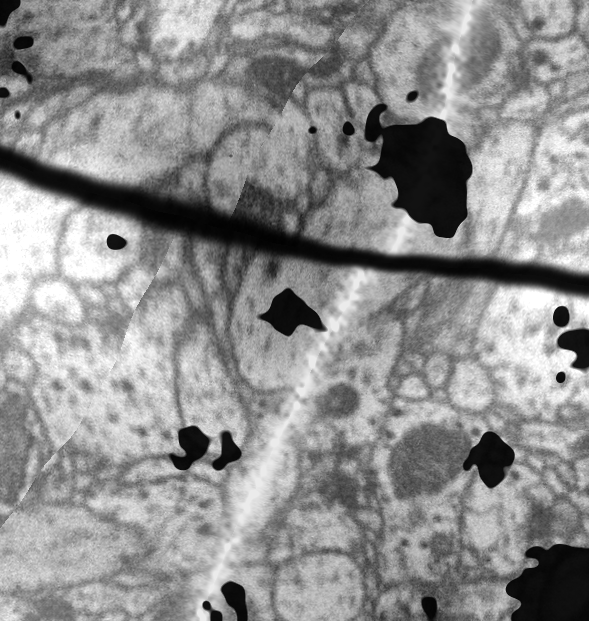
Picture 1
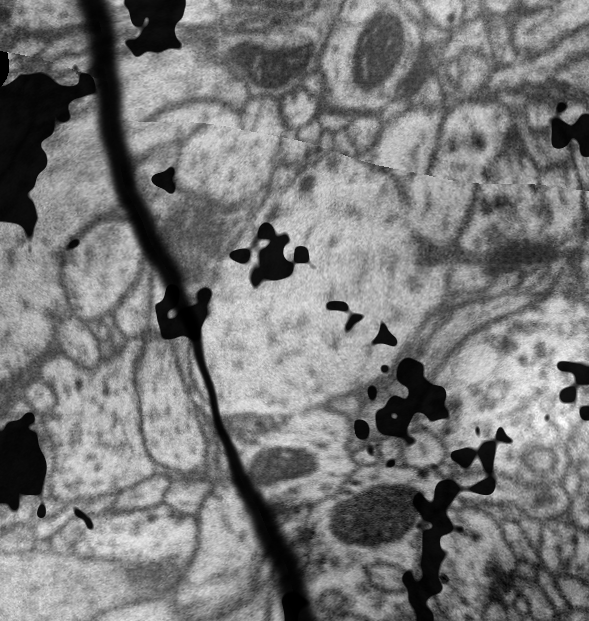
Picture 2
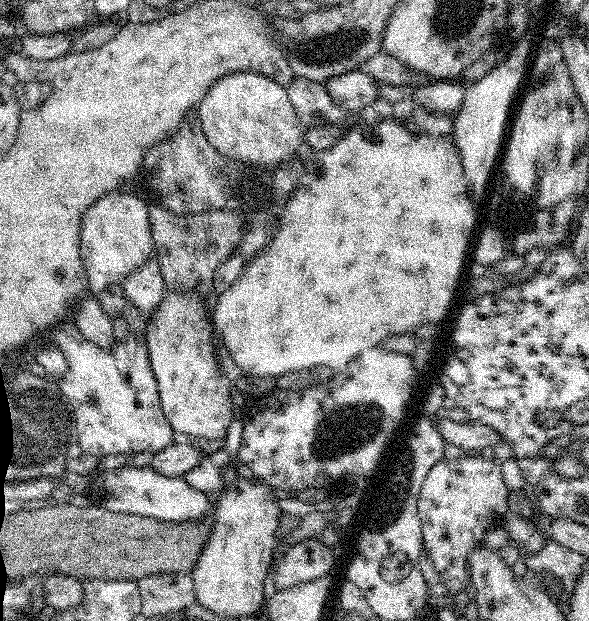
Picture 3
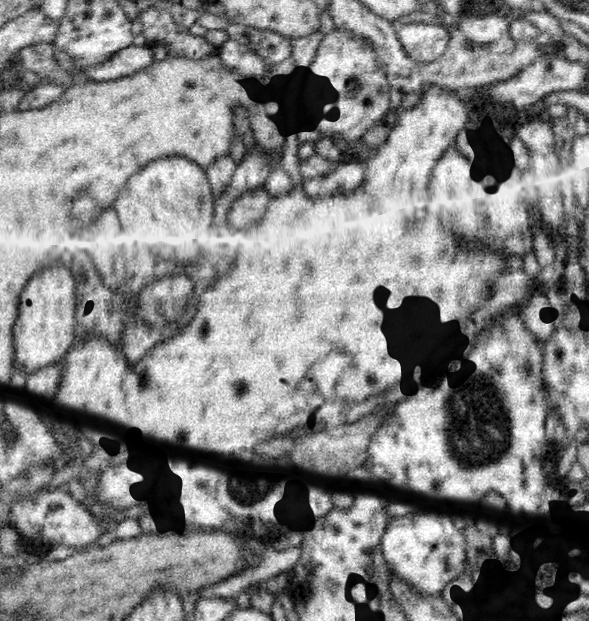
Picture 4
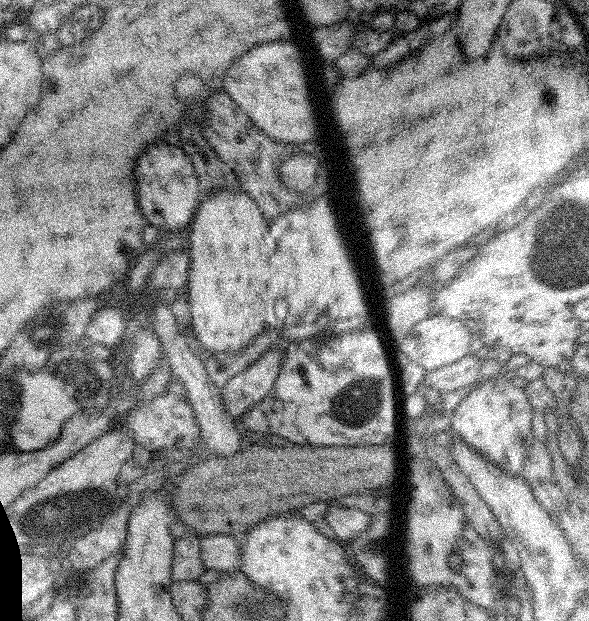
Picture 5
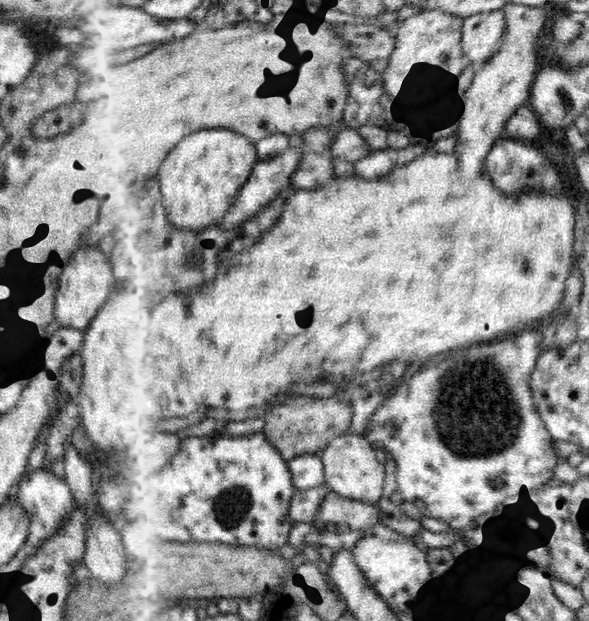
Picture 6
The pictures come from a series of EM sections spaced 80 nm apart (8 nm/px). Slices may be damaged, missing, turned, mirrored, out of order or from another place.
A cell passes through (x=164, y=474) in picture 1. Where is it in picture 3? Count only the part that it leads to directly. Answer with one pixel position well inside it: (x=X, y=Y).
(x=173, y=462)

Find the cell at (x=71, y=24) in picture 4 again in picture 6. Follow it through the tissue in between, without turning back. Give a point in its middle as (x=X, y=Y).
(x=178, y=0)

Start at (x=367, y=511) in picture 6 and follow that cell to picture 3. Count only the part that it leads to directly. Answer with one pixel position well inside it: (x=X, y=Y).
(x=475, y=439)

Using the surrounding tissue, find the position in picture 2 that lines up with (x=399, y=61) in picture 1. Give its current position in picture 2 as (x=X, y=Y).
(x=337, y=64)

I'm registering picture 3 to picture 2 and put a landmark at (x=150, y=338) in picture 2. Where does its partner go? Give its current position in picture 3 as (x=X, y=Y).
(x=171, y=315)

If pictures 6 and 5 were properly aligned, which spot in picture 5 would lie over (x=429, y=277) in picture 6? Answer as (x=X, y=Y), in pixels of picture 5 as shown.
(x=465, y=142)

